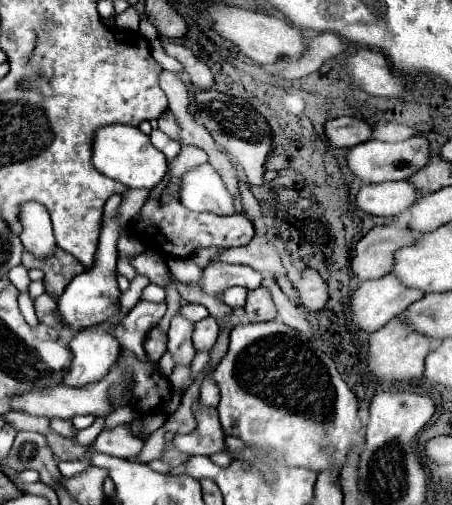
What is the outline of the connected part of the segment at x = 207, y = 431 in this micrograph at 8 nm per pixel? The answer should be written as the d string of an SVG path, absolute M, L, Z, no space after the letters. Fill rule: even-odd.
M199 400L193 402L191 406L195 420L197 420L197 430L191 434L175 434L173 444L179 452L187 456L211 456L217 452L225 450L225 434L219 424L217 408L203 408Z

